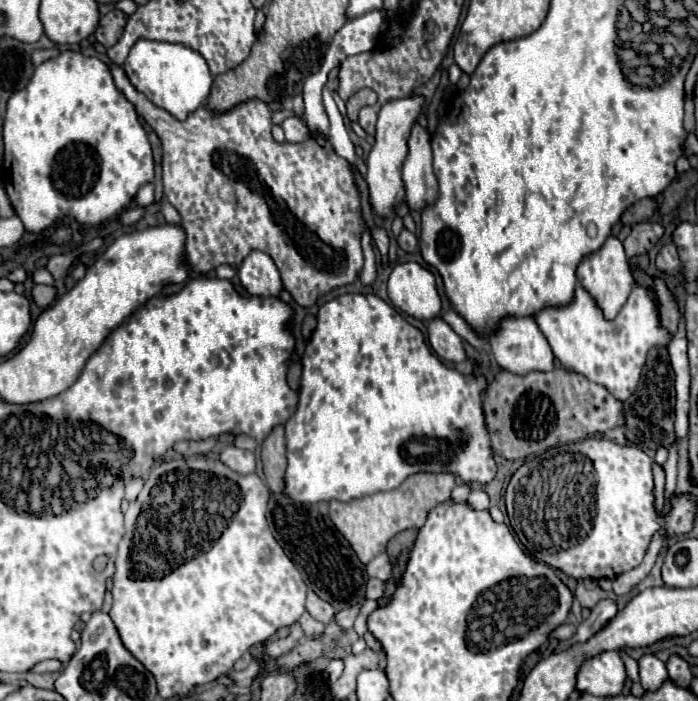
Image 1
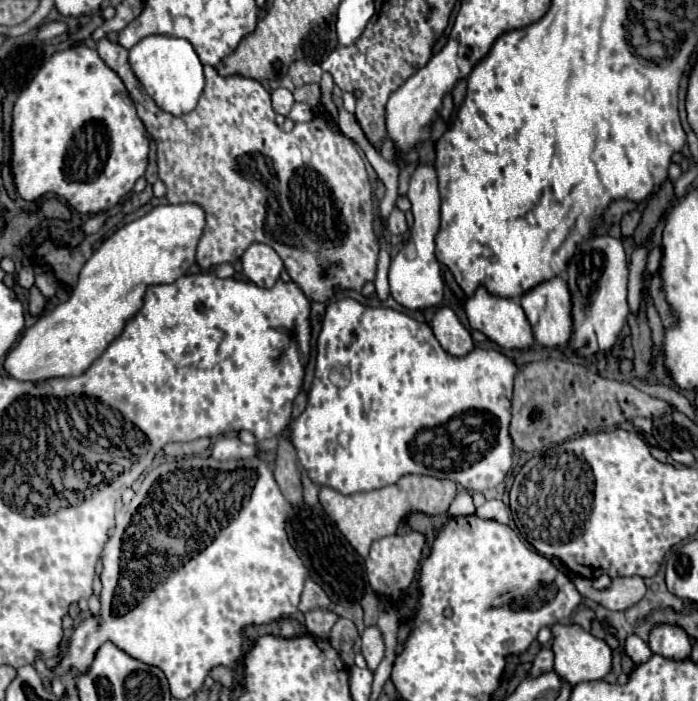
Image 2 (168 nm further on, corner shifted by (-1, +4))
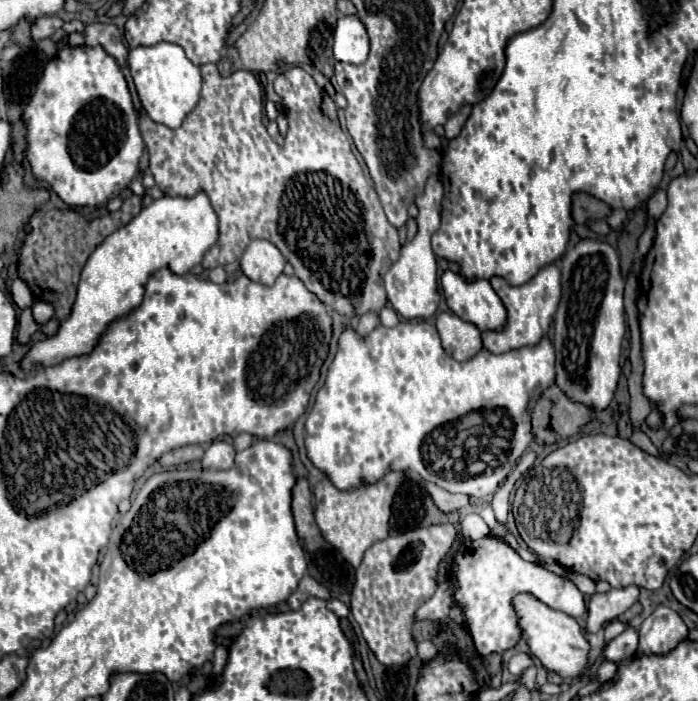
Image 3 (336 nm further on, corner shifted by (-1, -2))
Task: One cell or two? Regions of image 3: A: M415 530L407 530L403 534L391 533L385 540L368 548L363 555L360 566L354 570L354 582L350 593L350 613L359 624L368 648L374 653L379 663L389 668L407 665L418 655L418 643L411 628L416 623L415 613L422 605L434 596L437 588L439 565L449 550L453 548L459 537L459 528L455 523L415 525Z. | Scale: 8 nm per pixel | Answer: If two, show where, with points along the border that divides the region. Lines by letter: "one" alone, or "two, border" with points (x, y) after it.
A: one

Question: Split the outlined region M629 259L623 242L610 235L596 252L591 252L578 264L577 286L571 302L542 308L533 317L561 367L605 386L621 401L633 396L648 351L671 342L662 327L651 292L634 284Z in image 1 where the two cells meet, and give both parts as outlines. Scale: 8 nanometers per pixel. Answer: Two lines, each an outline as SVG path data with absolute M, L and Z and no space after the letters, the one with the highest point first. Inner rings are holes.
M615 236L607 238L602 246L585 256L576 269L577 283L590 294L591 299L600 308L604 319L614 320L633 290L634 280L632 279L629 257L625 254L623 242Z
M577 283L569 304L542 308L534 313L533 318L561 367L605 386L618 400L626 401L634 394L648 351L668 346L671 342L670 335L662 327L659 309L652 297L647 288L634 284L620 313L614 320L606 320L590 294Z

